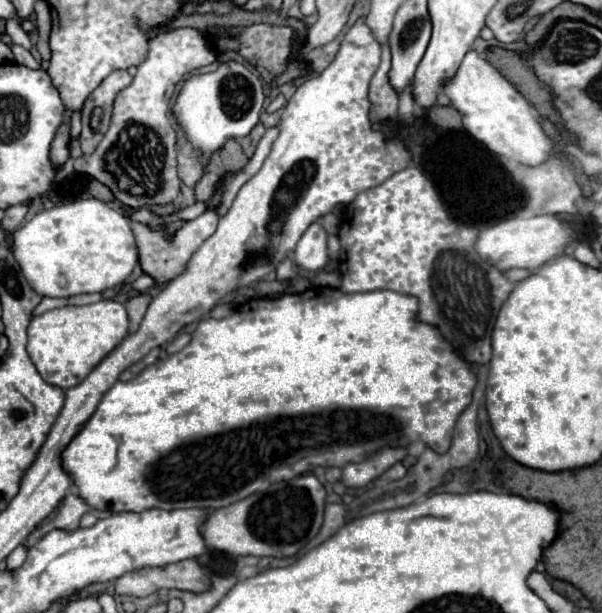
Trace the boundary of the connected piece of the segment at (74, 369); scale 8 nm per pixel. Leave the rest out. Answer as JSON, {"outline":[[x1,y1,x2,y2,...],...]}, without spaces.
{"outline":[[102,300,90,306,66,306,48,310,32,318,28,326,28,354,40,376,64,390,80,384,88,372,128,334,128,314,124,304]]}

